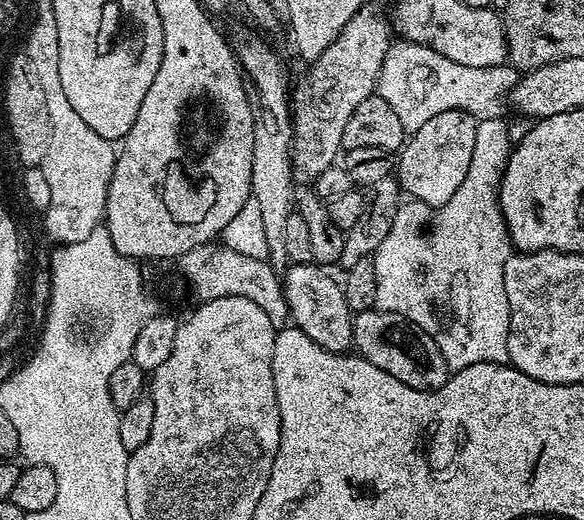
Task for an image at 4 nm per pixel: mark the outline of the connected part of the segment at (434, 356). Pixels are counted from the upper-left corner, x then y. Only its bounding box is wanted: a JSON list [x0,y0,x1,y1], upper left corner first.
[353,309,452,391]

